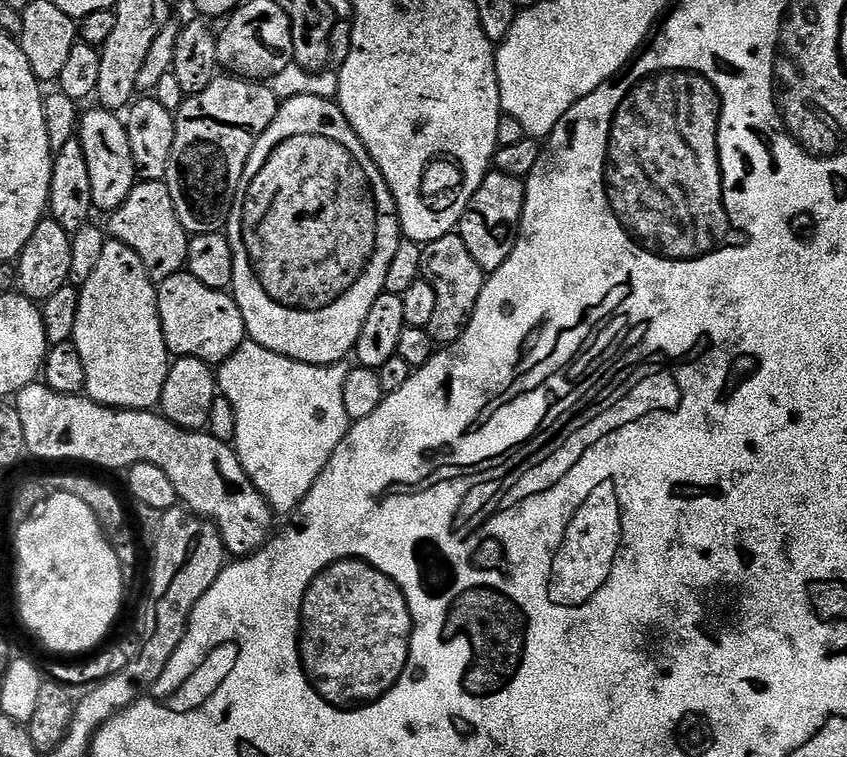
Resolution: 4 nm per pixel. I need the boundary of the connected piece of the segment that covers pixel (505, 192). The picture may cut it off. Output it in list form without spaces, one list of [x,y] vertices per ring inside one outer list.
[[[495,170],[489,171],[482,186],[478,186],[474,198],[470,198],[464,217],[460,219],[458,234],[462,242],[466,242],[466,250],[470,250],[474,262],[478,262],[485,274],[496,272],[514,250],[524,209],[524,186],[524,180],[510,178],[510,174]]]

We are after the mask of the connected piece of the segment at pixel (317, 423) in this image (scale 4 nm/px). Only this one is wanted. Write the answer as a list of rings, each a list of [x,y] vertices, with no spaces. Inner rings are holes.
[[[251,338],[245,339],[230,358],[226,358],[218,368],[218,392],[225,396],[234,410],[236,419],[236,457],[242,462],[246,474],[252,477],[256,488],[266,498],[273,513],[295,513],[300,504],[310,494],[318,474],[330,462],[334,450],[348,433],[350,421],[346,414],[346,402],[342,402],[342,390],[346,386],[349,365],[307,364],[294,358],[286,358],[277,352],[266,350],[266,346],[255,344]]]

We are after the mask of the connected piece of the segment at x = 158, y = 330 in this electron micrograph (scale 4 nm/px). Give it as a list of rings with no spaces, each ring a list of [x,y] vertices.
[[[109,239],[94,274],[79,285],[78,322],[74,322],[71,343],[75,344],[86,370],[84,392],[89,400],[108,408],[139,408],[152,410],[159,405],[162,386],[166,386],[170,353],[162,334],[160,308],[156,305],[157,285],[148,277],[142,258],[122,242]]]

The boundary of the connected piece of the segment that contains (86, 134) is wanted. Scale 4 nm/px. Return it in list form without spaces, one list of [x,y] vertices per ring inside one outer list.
[[[93,106],[79,117],[78,139],[82,150],[86,150],[86,166],[90,166],[90,190],[94,194],[92,207],[97,213],[111,214],[126,202],[130,190],[138,182],[134,154],[130,154],[127,123],[117,113]]]

